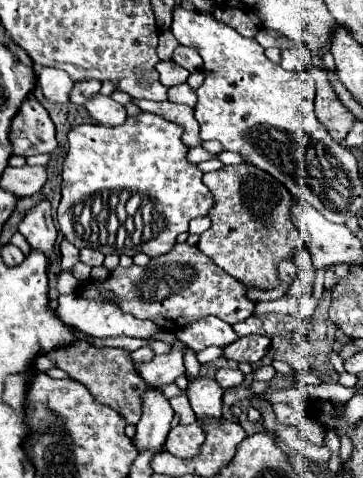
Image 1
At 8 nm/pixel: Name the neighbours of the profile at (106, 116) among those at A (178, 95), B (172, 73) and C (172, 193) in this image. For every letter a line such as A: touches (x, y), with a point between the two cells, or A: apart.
A: apart
B: apart
C: touches (110, 126)

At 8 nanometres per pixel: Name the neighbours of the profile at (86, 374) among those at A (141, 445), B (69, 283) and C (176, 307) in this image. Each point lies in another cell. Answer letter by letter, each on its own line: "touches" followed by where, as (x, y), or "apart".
A: touches (142, 406)
B: apart
C: apart

